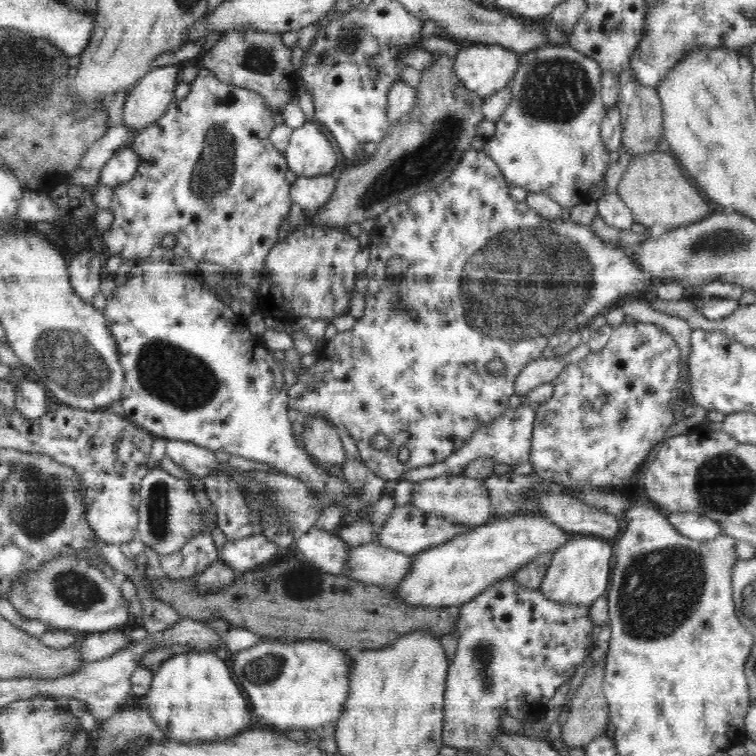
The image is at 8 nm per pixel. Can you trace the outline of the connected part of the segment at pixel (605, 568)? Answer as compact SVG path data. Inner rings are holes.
M574 536L553 554L552 562L544 574L541 593L553 602L568 605L590 605L596 598L606 596L614 561L612 542L600 537Z

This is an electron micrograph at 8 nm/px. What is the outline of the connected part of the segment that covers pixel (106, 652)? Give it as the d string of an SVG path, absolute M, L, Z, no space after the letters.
M131 626L122 629L109 630L101 633L89 633L80 643L80 651L83 657L83 666L102 660L106 656L112 656L129 641Z

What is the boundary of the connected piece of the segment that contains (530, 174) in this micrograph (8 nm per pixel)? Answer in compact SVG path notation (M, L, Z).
M547 44L545 48L538 48L520 55L518 70L510 83L511 99L504 114L494 122L496 131L492 137L485 140L483 151L499 166L501 174L504 176L509 186L518 186L526 189L530 193L543 193L552 200L560 204L561 208L573 209L576 205L590 201L590 189L594 184L598 184L605 178L605 172L612 162L610 151L606 149L601 137L601 124L606 116L605 105L602 100L602 69L596 60L577 52L565 44Z

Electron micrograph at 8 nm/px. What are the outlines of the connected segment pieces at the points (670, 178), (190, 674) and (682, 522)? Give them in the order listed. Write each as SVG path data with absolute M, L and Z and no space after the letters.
M656 150L636 155L628 163L616 192L632 211L635 222L648 228L661 224L666 230L677 229L710 215L708 202L700 197L671 152Z
M193 645L192 651L164 660L153 672L150 688L144 696L149 713L159 729L167 738L182 743L219 741L256 723L246 707L240 686L232 680L229 666L214 648L208 652L201 651Z
M694 512L669 513L667 518L680 534L691 540L710 541L724 534L716 520Z

